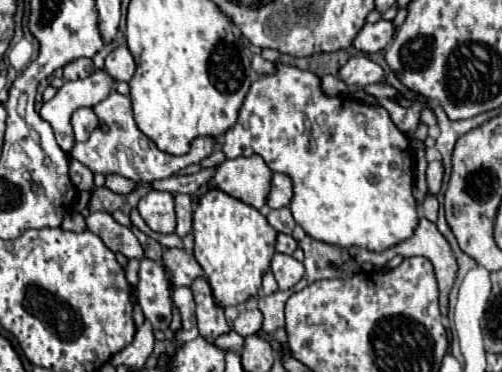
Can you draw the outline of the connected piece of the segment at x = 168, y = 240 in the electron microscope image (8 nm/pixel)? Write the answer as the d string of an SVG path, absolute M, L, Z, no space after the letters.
M153 232L153 238L155 238L159 244L167 246L167 248L185 248L183 240L181 240L177 234L157 234L157 232Z

